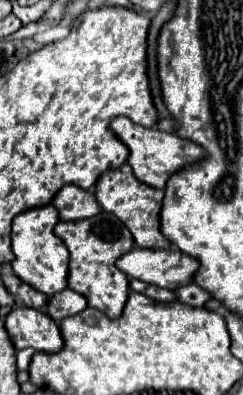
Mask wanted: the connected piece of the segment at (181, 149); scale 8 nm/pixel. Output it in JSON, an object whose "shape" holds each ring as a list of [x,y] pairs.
{"shape":[[[117,117],[115,121],[111,121],[111,129],[129,147],[127,163],[133,167],[135,177],[155,189],[165,189],[167,181],[171,179],[171,175],[177,173],[177,169],[185,169],[187,165],[199,163],[203,161],[203,157],[207,157],[207,151],[201,149],[201,145],[195,145],[193,141],[187,141],[183,137],[165,133],[157,127],[149,127],[149,129],[141,127],[133,123],[129,117]]]}

